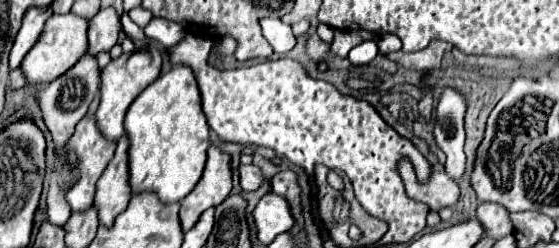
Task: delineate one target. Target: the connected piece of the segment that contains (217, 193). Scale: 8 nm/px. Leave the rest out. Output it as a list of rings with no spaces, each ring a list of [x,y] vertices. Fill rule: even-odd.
[[[218,146],[208,148],[208,160],[202,174],[202,180],[198,182],[198,188],[182,200],[180,208],[180,222],[182,230],[188,232],[200,218],[200,214],[212,206],[222,204],[232,190],[232,166],[230,166],[230,154],[222,152]]]

